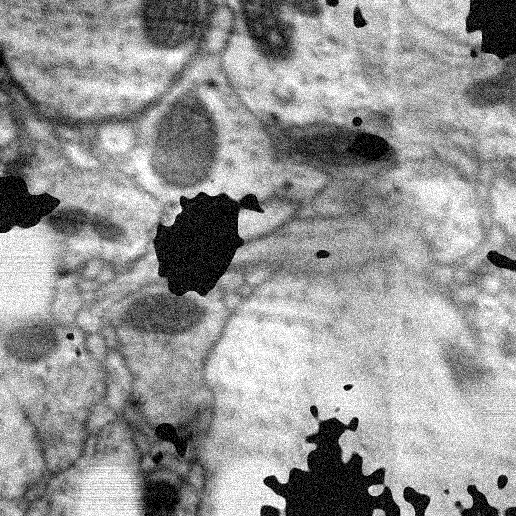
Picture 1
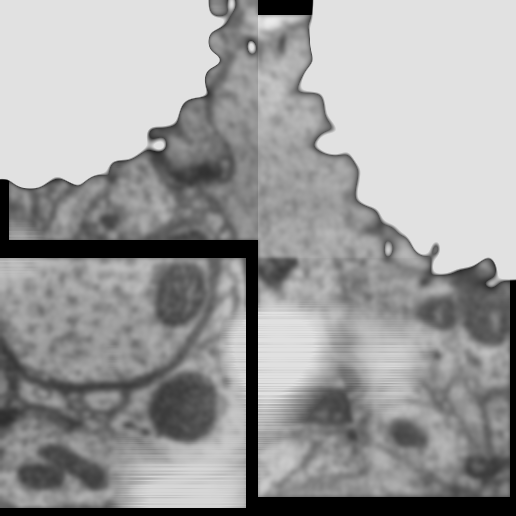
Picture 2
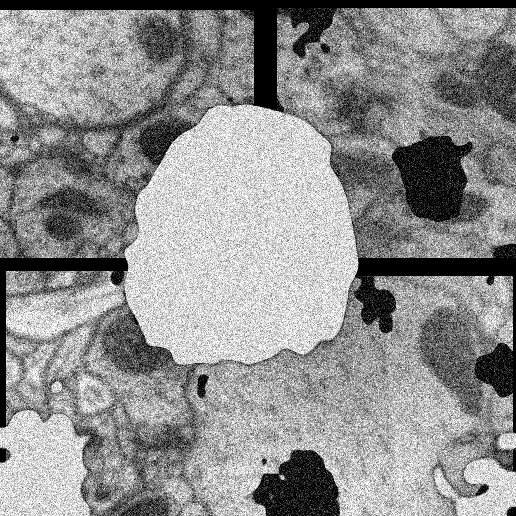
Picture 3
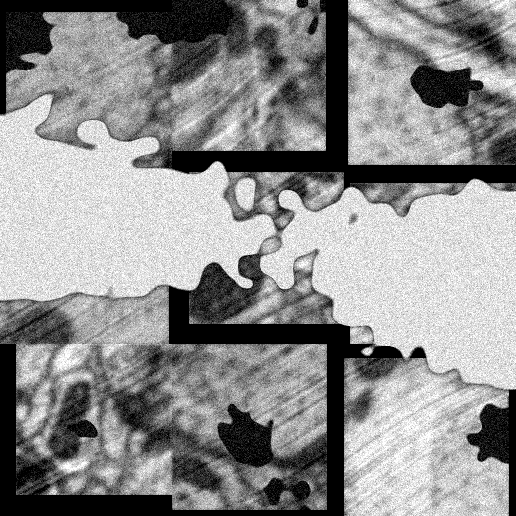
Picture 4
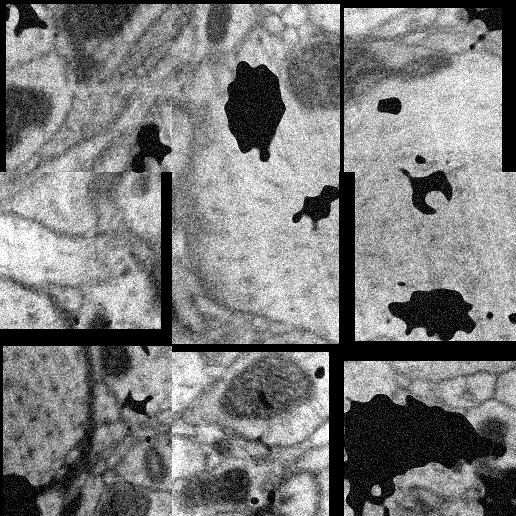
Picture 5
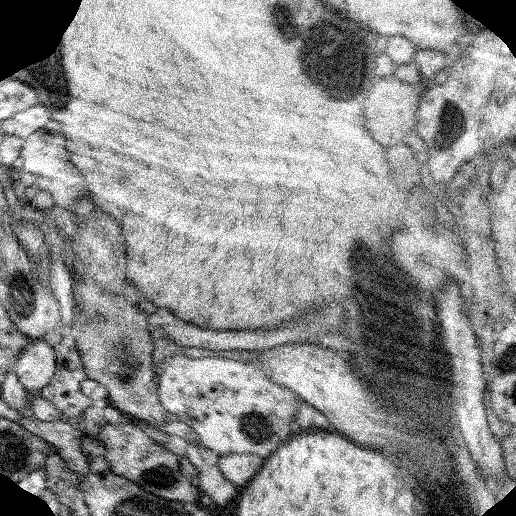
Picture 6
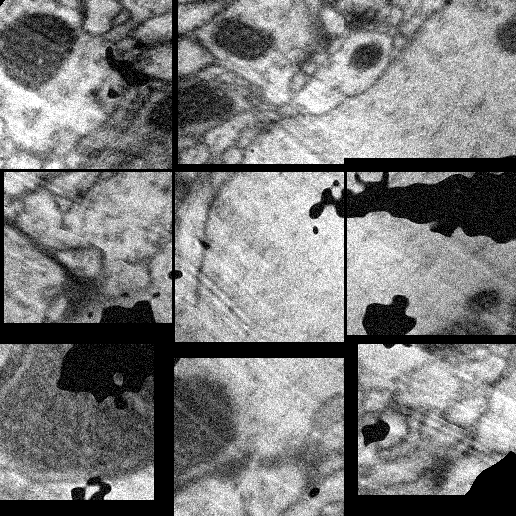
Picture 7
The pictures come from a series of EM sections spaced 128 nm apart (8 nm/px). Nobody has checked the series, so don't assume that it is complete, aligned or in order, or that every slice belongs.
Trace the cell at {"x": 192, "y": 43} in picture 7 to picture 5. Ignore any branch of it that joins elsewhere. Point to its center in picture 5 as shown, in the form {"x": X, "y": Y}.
{"x": 297, "y": 500}

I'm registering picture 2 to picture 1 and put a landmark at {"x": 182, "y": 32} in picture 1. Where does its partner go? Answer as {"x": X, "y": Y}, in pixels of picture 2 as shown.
{"x": 195, "y": 311}

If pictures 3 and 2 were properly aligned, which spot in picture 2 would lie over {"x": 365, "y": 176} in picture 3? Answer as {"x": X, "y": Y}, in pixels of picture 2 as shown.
{"x": 328, "y": 413}

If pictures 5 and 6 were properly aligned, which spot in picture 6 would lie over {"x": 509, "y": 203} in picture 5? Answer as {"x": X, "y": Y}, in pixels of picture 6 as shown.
{"x": 127, "y": 52}

